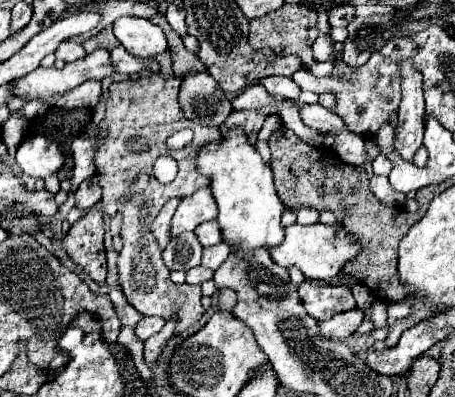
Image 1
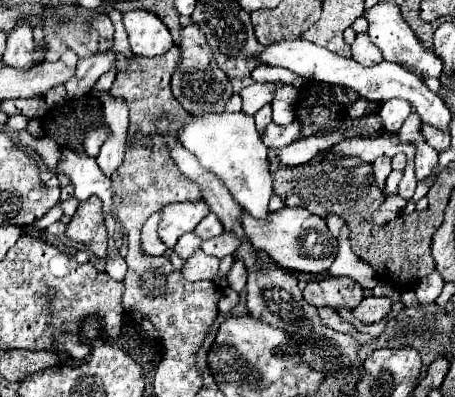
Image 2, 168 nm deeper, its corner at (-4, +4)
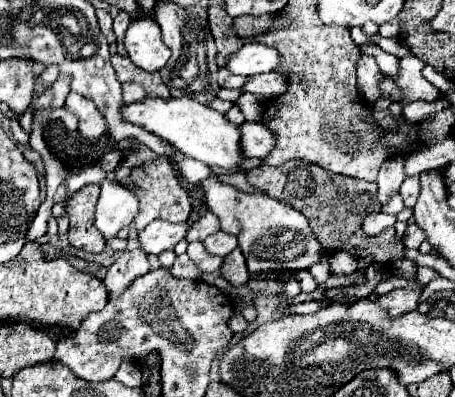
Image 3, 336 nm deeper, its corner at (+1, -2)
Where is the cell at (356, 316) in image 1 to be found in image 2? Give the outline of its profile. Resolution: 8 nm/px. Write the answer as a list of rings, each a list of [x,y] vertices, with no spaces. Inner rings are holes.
[[[370,296],[370,298],[364,298],[354,310],[354,318],[360,320],[362,324],[372,324],[372,322],[380,322],[388,312],[390,312],[390,300],[388,298],[376,298],[376,296]]]

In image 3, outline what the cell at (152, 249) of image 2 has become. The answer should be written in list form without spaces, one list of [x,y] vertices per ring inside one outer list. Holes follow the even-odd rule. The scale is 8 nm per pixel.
[[[141,248],[121,254],[103,278],[109,298],[111,300],[119,298],[129,288],[129,282],[133,282],[137,276],[143,276],[147,272],[149,272],[149,260]]]

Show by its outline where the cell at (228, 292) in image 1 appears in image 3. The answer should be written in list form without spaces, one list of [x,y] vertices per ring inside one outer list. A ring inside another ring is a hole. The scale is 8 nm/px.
[[[235,248],[233,252],[229,252],[229,256],[223,258],[223,266],[221,266],[223,276],[233,284],[233,286],[243,286],[249,280],[249,272],[247,272],[247,264],[245,258],[241,254],[239,248]]]

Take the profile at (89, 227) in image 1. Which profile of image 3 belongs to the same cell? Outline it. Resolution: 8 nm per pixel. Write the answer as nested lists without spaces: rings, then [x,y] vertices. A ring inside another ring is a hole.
[[[89,184],[77,192],[73,192],[67,200],[67,214],[71,220],[69,240],[75,248],[97,254],[105,250],[105,238],[95,226],[95,204],[99,196],[99,186]]]

